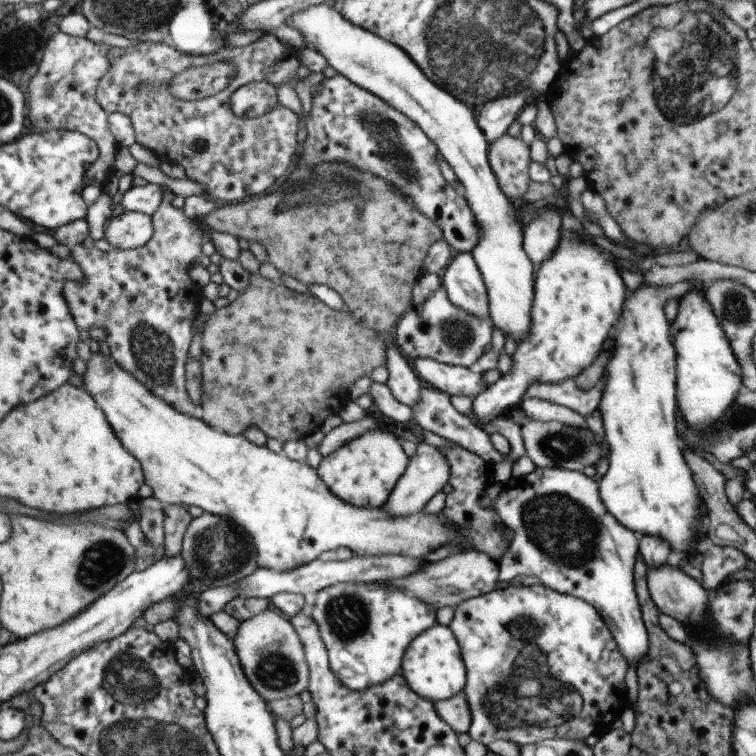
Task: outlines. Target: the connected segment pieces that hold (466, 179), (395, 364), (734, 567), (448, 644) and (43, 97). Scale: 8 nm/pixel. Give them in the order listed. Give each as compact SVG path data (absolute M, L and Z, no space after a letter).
M329 2L299 12L291 20L292 26L304 34L307 45L312 43L331 67L358 88L375 94L387 105L409 117L437 146L441 158L463 186L463 198L476 221L478 242L469 254L488 293L489 320L503 335L510 336L515 342L525 339L530 330L534 293L532 262L522 248L521 228L511 216L511 204L507 198L503 200L497 178L489 170L489 144L477 126L473 108L435 85L397 45L350 24Z
M384 336L386 342L386 363L385 367L389 372L386 386L397 402L407 406L409 409L415 407L422 396L423 384L413 371L409 360L390 344L392 336Z
M707 543L706 550L702 552L701 560L696 565L702 573L702 588L708 593L719 588L727 575L745 569L748 559L734 547Z
M437 625L411 640L401 660L400 673L410 689L431 703L438 704L458 695L465 685L466 669L455 636L447 625Z
M57 32L48 43L37 75L29 86L29 124L37 131L64 129L78 131L97 142L100 149L99 159L86 175L87 184L101 187L103 180L113 175L113 160L119 149L115 136L109 130L107 112L98 104L98 87L110 70L107 60L110 46L93 44L89 38L73 37Z

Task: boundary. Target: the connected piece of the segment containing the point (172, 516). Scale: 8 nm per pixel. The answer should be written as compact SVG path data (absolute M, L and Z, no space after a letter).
M168 505L164 512L165 555L171 557L182 554L184 541L194 518L184 505Z

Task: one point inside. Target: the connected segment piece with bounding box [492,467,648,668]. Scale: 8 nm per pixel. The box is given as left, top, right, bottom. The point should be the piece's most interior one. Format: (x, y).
(562, 534)

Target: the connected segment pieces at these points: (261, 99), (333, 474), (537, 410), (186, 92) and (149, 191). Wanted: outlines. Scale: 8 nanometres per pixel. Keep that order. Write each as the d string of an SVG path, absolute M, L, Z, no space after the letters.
M254 81L247 84L239 88L232 97L233 111L245 119L264 116L276 108L277 91L266 81Z
M374 429L348 441L341 449L324 457L318 467L323 483L340 500L356 508L380 508L387 501L395 482L405 471L407 456L389 432Z
M525 398L519 404L527 418L530 418L531 421L554 421L573 427L586 426L582 415L562 405L537 398Z
M219 62L187 70L177 76L170 92L179 99L195 101L221 93L238 76L232 65Z
M133 184L123 194L117 212L136 211L151 216L155 215L161 207L164 188L157 184Z

